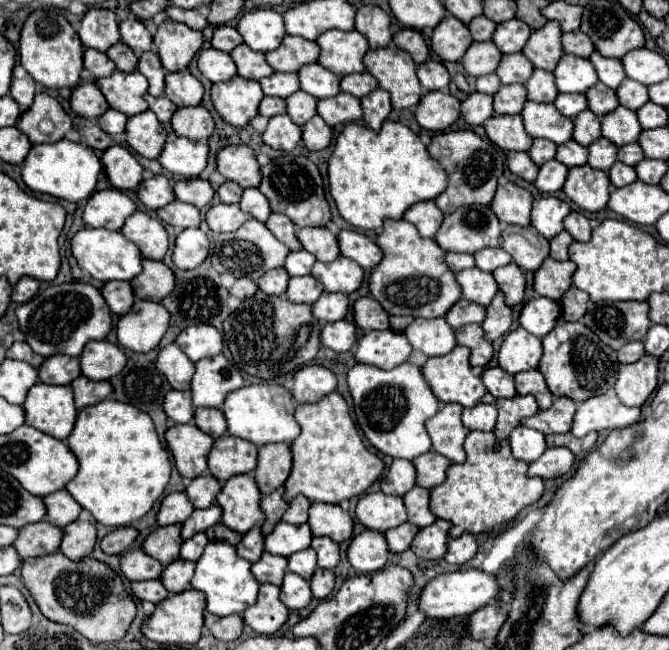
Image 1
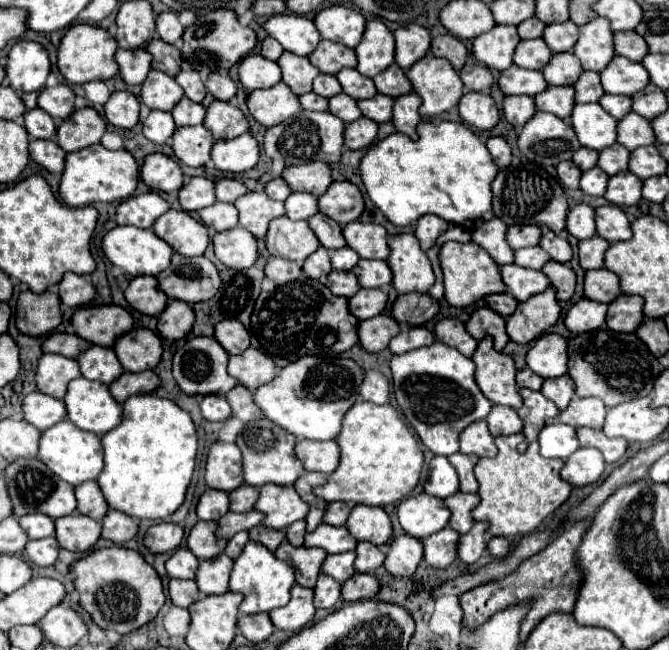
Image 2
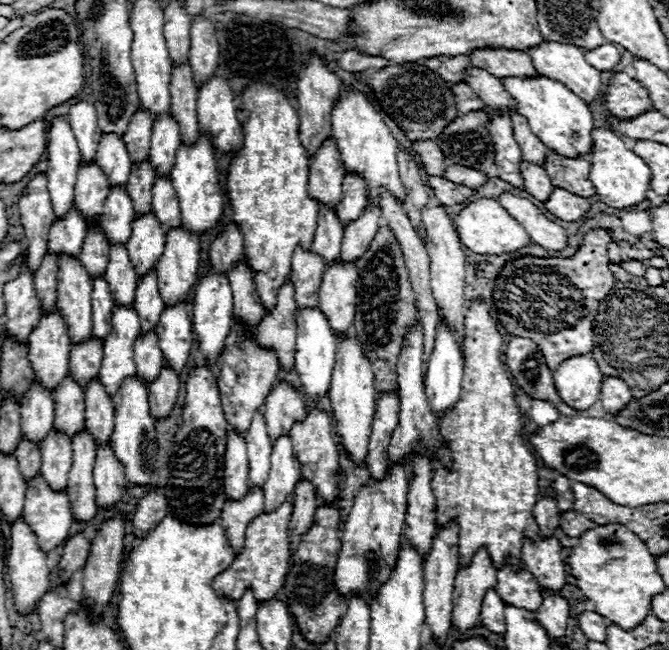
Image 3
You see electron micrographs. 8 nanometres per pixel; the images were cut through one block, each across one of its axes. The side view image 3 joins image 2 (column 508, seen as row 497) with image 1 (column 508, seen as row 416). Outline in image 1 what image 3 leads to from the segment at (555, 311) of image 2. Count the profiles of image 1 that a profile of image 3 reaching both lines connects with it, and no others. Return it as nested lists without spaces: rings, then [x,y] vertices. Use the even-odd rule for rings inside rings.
[[[498,292],[492,300],[492,304],[486,308],[488,314],[486,314],[486,320],[484,320],[484,332],[486,332],[486,338],[492,342],[500,336],[504,336],[510,326],[512,326],[512,308],[506,306],[504,302],[504,294]]]

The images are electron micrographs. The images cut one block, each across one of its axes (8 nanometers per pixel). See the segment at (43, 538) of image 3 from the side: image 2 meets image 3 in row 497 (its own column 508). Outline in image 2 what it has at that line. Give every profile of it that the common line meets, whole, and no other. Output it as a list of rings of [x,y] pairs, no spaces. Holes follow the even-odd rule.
[[[494,26],[490,32],[480,34],[472,42],[472,56],[486,68],[502,72],[512,64],[512,54],[518,42],[520,36],[516,26]]]

